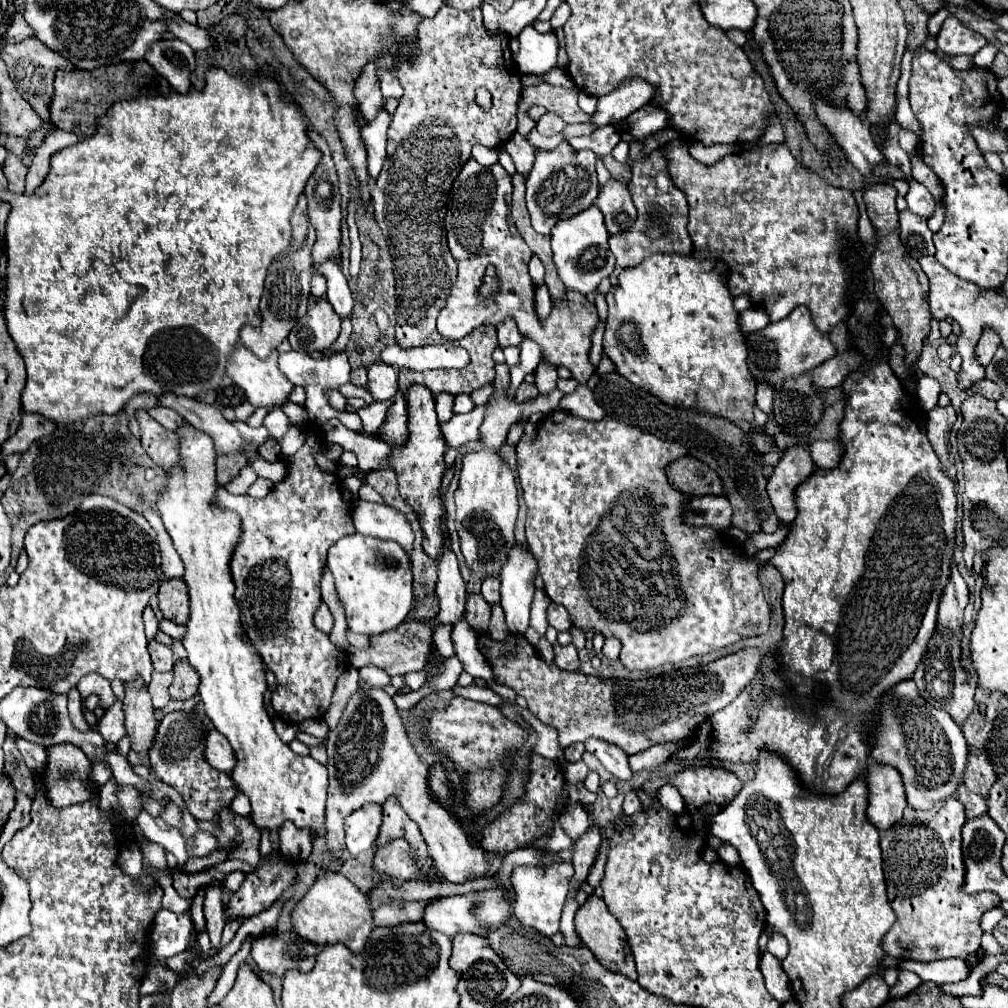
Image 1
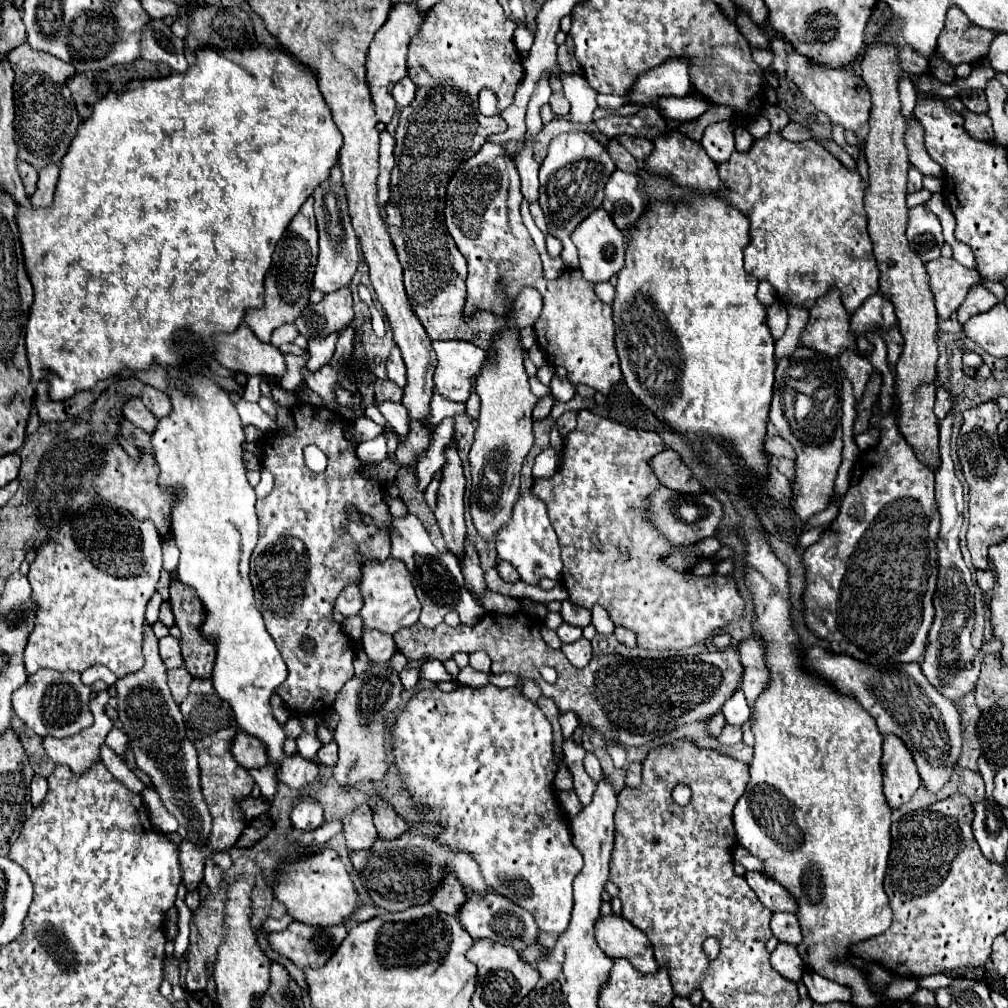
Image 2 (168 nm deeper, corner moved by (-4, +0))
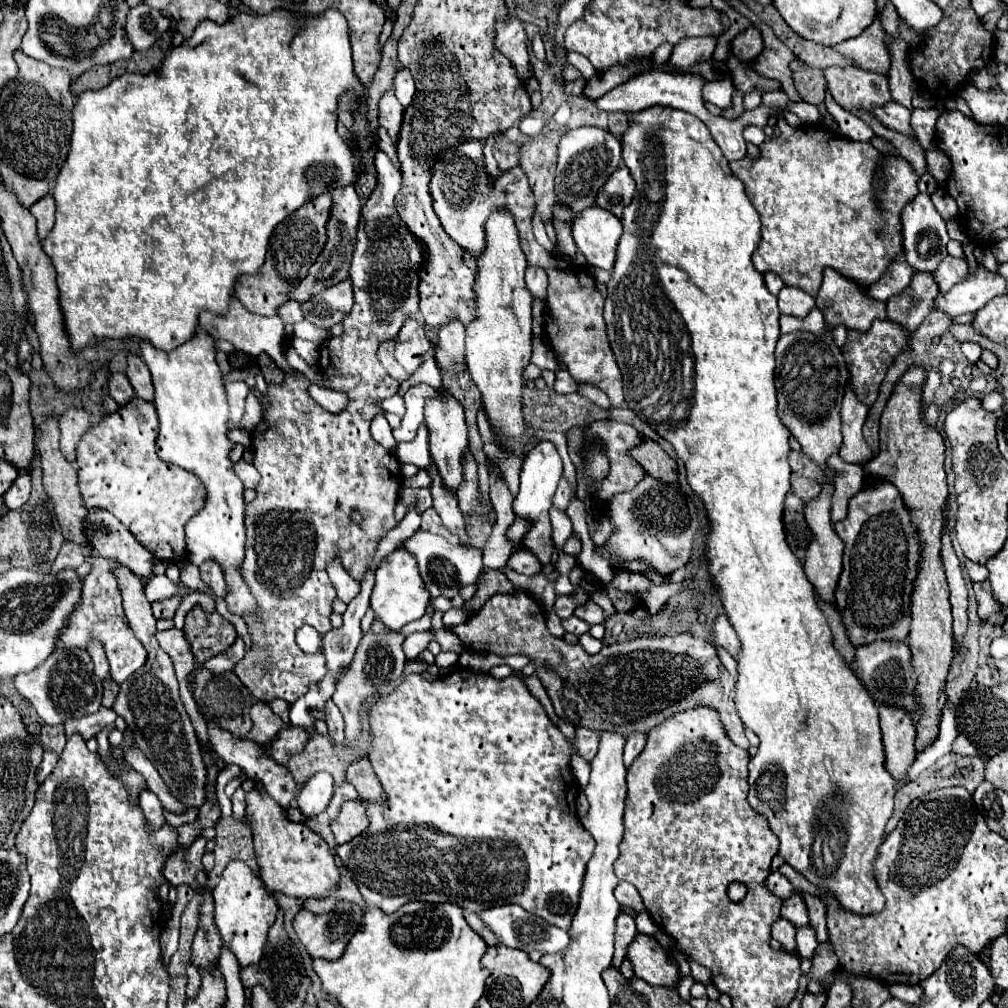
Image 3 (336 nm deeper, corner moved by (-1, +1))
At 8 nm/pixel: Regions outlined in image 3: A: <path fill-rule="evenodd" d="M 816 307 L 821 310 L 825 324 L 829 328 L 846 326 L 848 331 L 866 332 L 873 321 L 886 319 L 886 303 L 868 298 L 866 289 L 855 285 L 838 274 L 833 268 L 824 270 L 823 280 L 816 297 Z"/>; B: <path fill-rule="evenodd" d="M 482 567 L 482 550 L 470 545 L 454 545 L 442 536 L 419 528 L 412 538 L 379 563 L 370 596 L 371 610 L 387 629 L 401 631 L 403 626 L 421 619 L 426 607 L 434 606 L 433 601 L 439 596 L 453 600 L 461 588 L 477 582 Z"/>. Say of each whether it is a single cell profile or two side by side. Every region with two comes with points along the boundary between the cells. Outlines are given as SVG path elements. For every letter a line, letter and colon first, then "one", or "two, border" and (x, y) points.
A: one
B: two, border (400, 547), (406, 549), (415, 559), (418, 573), (429, 595), (428, 605)

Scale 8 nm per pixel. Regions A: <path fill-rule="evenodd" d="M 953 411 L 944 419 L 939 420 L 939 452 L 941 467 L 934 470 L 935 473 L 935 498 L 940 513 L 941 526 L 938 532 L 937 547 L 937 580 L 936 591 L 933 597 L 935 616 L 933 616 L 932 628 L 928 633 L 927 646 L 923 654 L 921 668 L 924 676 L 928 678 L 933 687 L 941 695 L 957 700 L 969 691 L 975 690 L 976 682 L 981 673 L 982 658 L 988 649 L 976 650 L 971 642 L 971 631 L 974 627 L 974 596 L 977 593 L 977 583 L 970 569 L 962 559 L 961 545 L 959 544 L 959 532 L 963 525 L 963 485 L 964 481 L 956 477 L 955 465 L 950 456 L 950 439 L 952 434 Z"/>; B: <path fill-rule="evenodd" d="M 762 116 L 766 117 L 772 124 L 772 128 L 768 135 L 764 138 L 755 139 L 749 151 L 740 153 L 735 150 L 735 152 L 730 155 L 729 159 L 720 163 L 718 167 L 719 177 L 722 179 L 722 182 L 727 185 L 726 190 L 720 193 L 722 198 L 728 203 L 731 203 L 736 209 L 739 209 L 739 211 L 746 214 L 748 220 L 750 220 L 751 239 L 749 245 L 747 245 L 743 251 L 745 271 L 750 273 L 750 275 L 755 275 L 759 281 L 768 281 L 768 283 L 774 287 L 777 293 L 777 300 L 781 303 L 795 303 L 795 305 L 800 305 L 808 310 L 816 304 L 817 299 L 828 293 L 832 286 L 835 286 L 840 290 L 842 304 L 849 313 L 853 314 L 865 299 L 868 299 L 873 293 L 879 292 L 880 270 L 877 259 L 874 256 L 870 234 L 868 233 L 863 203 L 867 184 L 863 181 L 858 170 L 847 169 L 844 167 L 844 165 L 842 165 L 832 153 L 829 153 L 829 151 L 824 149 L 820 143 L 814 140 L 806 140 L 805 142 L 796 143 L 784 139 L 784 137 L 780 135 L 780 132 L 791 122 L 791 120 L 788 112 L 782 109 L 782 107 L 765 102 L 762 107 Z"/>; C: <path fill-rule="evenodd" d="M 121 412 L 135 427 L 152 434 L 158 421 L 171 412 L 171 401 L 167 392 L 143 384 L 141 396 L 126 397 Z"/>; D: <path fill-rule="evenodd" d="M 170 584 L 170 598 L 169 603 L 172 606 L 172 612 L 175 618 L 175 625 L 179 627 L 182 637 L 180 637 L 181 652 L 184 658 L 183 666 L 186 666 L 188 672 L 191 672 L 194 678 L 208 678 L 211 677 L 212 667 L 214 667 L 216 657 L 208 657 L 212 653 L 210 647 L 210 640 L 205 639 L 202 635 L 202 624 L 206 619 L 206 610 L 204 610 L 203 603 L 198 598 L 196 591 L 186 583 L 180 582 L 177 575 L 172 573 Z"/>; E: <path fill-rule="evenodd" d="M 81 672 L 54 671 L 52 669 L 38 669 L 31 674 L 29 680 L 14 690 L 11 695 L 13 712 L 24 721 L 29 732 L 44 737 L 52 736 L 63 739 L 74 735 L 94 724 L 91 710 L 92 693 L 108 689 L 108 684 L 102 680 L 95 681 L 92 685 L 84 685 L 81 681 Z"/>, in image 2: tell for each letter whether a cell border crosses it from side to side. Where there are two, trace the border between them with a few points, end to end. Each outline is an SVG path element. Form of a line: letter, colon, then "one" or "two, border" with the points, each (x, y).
A: one
B: one
C: two, border (141, 396), (143, 404), (159, 419)
D: one
E: one

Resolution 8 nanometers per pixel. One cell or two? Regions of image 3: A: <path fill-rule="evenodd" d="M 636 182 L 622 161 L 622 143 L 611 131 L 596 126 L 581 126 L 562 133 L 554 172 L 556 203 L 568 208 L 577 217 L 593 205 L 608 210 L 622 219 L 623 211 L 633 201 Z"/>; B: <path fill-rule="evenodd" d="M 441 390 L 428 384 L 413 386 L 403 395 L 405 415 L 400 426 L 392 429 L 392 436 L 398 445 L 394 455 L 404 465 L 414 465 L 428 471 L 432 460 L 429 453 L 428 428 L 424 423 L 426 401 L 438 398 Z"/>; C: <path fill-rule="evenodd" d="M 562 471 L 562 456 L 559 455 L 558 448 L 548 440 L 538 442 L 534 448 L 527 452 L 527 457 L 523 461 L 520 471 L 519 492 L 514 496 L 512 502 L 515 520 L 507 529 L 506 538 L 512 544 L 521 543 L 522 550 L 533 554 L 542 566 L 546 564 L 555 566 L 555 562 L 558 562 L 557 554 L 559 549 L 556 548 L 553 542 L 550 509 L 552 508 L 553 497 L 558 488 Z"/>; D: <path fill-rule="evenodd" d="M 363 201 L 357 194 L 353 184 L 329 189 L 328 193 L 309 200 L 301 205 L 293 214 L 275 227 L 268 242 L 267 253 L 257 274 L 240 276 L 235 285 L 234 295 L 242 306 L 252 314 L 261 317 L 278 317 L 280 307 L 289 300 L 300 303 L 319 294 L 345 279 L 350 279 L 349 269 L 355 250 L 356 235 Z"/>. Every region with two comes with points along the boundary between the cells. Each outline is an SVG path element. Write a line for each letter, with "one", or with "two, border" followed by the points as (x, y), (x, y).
A: two, border (623, 164), (599, 188), (595, 198), (596, 204)
B: two, border (424, 423), (416, 430), (416, 434), (410, 441), (400, 441), (398, 443)
C: two, border (515, 519), (521, 518), (526, 523), (520, 542)
D: two, border (328, 192), (331, 207), (325, 224), (323, 248), (304, 278), (289, 293), (291, 299)

